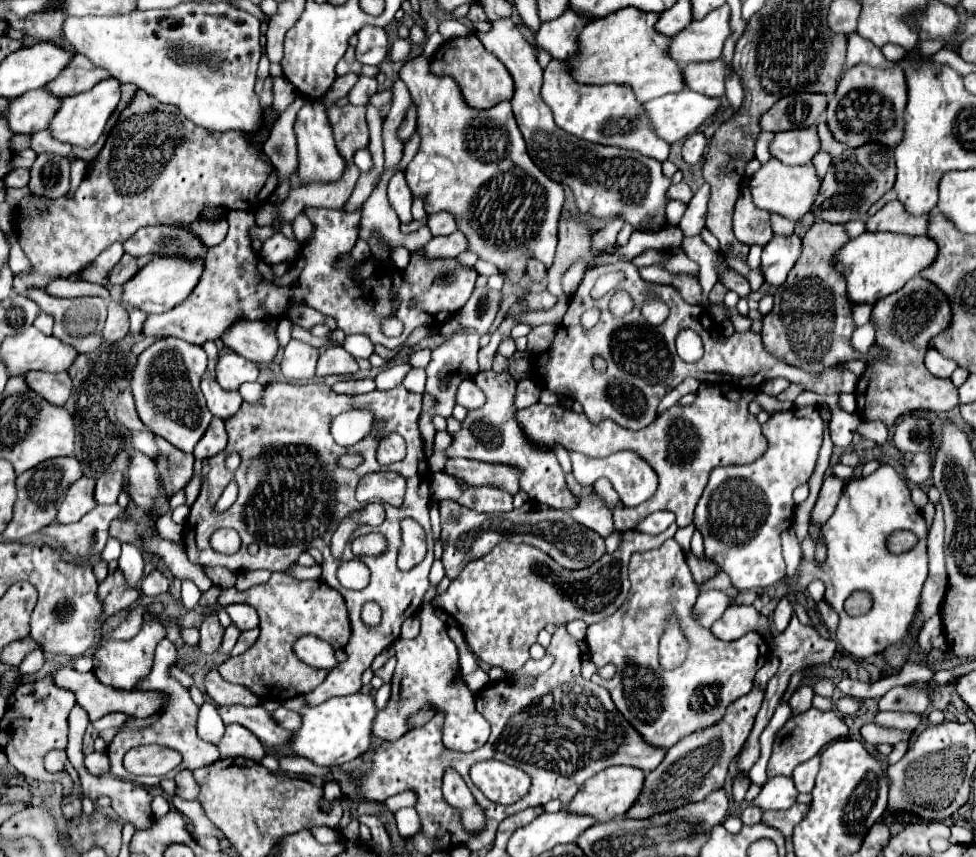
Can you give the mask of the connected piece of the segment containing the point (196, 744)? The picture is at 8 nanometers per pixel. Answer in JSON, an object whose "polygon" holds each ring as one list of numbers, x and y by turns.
{"polygon":[[162,639,162,641,158,643,158,647,156,647,156,653,154,653,152,671,141,680,137,688,138,691,156,690,164,693,161,707,162,715,160,715,160,719,158,719,154,725,150,725,150,727,130,727,130,725,124,725,124,727,116,733,112,745,108,747,108,759,110,759,110,773,116,775,116,777,120,777,120,779,134,781,134,783,140,783,140,785,156,785,156,783,160,783,160,777,132,777,132,775,124,769,124,765,122,765,124,753,126,753,128,749,132,749,132,747,136,747,136,745,144,745,144,743,158,743,158,745,172,747,172,749,176,749,176,751,184,757,182,763,168,775,170,779,172,779,178,771,182,771,182,769,194,771,194,769,198,769,198,767,206,767,206,765,212,765,212,763,216,761,216,747,210,745,210,743,206,743,206,741,202,741,202,739,198,737,198,733,196,733,196,705,194,705,194,701,190,699,188,689,182,687,176,679,172,679,172,677,168,675,168,669,170,669,172,663,176,663,176,647,174,647,174,643,172,643,170,639]]}

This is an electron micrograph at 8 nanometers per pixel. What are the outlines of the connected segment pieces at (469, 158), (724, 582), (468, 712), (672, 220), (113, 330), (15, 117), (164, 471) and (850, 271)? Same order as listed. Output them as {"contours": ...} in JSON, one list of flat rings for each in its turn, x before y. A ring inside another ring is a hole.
{"contours":[[[414,57,414,103,420,111,418,133,422,137,420,149,406,167,406,181,414,199,424,201,428,215,448,211,454,215,458,231,468,239,468,251,474,251,480,259,494,263,502,275,516,283,526,273,524,259,538,259,544,265,552,265,556,251,556,231,564,201,562,185,546,177,530,159,524,147,522,133,514,121,510,101,498,103,494,109,478,111,462,101,460,89,452,77,436,77,430,73,430,61,426,57],[510,229,510,243,496,245,494,231]],[[720,573,720,575,714,575,710,581,706,581,706,583,700,583,698,585,698,593,706,593,706,589,730,589,730,587,734,587,732,583,730,583,730,579,726,577,726,573]],[[424,603,418,617,422,621,420,635,416,639,398,639,392,645,398,659,392,677,392,695,386,707,374,717,372,735,378,739,402,737,412,729,406,721,408,717,414,717,422,711,432,711,434,715,444,715,442,743,446,749,460,753,476,751,488,741,490,725,476,711,476,695,466,687,460,675,458,649,446,633,446,623,436,615,436,607]],[[669,200,666,205,666,216,669,223,669,228,676,228,680,222,683,213,686,210,686,204,679,200]],[[110,303,108,319,106,319,106,325,102,329,102,339,106,343,116,343,128,335,128,329,130,329,128,313,124,309,120,309,118,305]],[[36,89,34,93,24,93,22,97,10,101,4,119,8,121,12,133,32,135,50,125,50,117,54,117,58,105,58,97,50,97,48,91]],[[156,437,156,447,158,447,158,457,154,459,154,463,158,467,158,475,166,491,166,497,170,499,192,479,194,455,174,449,174,445,170,445,162,437]],[[862,233,852,239,834,255,836,271,846,279,848,301,858,303,876,303,878,299,904,287,908,279,918,275,936,259,936,245,928,235,910,237,900,233]]]}

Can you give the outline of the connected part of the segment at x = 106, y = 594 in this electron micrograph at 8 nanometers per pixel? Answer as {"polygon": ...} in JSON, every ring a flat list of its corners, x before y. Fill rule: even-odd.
{"polygon":[[117,568,104,583,98,587,98,599,106,605,106,617,128,609,138,599,139,593,135,587,126,587,122,579,122,571]]}

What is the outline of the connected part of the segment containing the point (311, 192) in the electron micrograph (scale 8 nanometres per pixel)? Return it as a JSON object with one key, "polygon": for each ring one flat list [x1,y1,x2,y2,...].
{"polygon":[[348,165,346,173,342,175,342,181,330,183,330,185,308,185,290,189,286,201,276,208,268,203,255,214,256,224,260,227,270,226,276,215,279,215,285,222,292,222,305,208,324,207,330,209,343,209,354,183,360,175,360,169,356,165]]}

